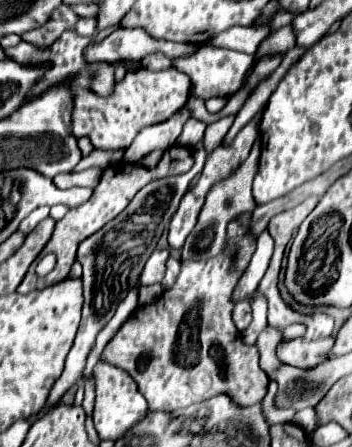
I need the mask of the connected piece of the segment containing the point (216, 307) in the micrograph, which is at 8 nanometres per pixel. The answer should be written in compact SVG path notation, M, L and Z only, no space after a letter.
M243 215L239 217L239 221L231 223L229 255L209 259L209 261L183 261L181 275L175 287L165 291L155 303L135 309L131 317L115 333L115 337L107 343L105 351L101 353L101 359L99 359L101 363L115 365L127 371L137 381L139 391L147 397L151 411L177 411L221 393L229 395L231 401L239 407L251 407L259 403L267 393L269 379L259 369L257 347L243 343L241 333L237 331L231 319L233 287L237 279L243 275L255 251L255 241L247 237L247 217L249 215Z

